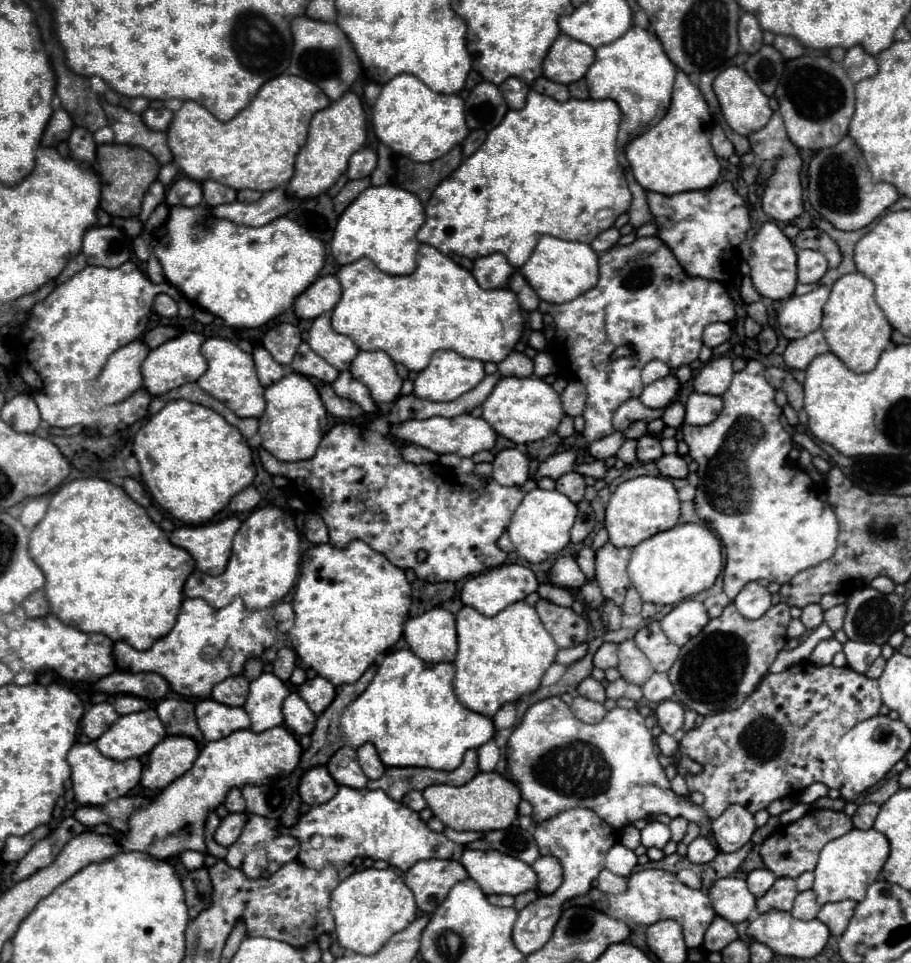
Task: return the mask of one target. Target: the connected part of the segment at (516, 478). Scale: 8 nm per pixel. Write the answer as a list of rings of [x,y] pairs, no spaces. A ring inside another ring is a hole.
[[[506,448],[496,454],[492,478],[502,486],[522,486],[528,480],[528,456],[516,448]]]

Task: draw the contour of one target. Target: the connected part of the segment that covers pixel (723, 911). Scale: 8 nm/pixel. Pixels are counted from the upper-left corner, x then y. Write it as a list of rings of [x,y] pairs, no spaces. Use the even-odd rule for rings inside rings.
[[[736,876],[716,880],[708,890],[708,896],[712,900],[716,914],[732,924],[748,920],[756,906],[756,898],[748,890],[746,880]]]

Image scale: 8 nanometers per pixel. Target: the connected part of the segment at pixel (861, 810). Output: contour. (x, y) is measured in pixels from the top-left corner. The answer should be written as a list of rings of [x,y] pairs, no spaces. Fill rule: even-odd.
[[[862,804],[858,806],[856,814],[852,816],[852,822],[854,822],[854,828],[860,828],[860,830],[870,830],[876,822],[876,816],[880,812],[880,806],[878,804]]]

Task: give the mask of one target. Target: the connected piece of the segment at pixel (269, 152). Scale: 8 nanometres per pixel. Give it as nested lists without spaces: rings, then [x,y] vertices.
[[[280,74],[272,80],[268,80],[256,94],[256,98],[240,112],[236,114],[230,122],[220,122],[214,118],[204,106],[196,102],[184,102],[184,106],[174,114],[174,122],[168,128],[168,148],[172,150],[174,162],[182,168],[182,172],[196,180],[216,180],[220,184],[226,184],[234,190],[274,190],[280,188],[282,184],[288,184],[292,174],[294,174],[294,160],[298,150],[306,142],[308,134],[308,124],[314,112],[326,108],[330,104],[328,96],[312,82],[300,76],[290,76],[290,74]]]

